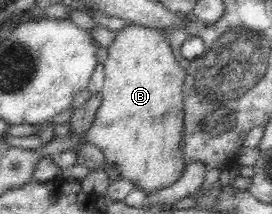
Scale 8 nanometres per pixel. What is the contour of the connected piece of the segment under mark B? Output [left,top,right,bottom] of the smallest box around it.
[84,22,186,194]

